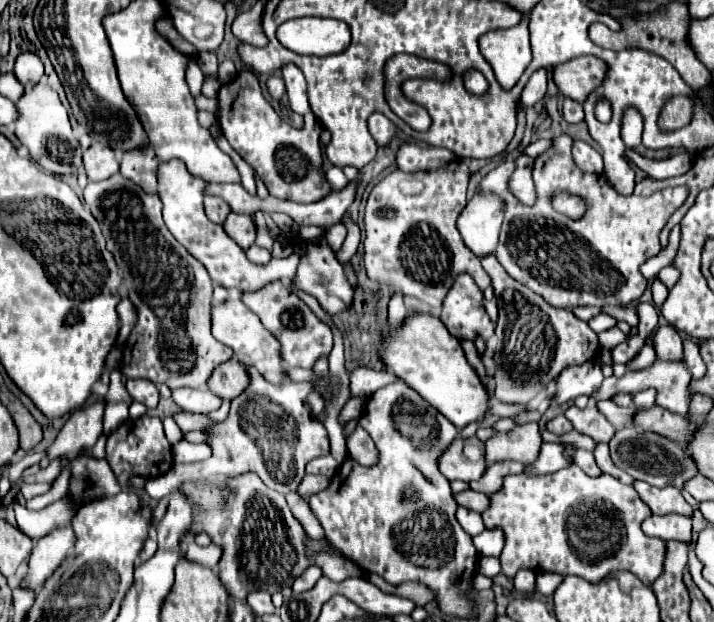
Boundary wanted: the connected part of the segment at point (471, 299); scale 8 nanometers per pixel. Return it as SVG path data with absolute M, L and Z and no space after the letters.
M470 274L458 276L444 300L440 314L452 336L470 340L482 336L484 340L488 340L494 334L494 326L484 310L482 300L482 290L474 284L474 278Z

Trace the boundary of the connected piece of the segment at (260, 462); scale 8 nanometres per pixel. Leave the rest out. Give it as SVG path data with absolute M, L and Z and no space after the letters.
M248 368L248 372L252 382L246 392L232 400L228 418L208 430L212 434L208 440L212 446L212 456L194 464L176 464L166 476L162 474L148 478L146 492L152 500L158 502L160 498L178 490L186 480L194 482L212 476L232 478L250 470L256 472L268 488L286 496L298 490L304 478L304 466L310 460L330 452L330 440L324 424L304 406L304 398L314 390L312 382L270 384L254 368Z

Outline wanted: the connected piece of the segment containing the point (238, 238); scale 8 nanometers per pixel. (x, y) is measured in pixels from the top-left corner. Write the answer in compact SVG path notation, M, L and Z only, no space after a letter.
M230 214L226 222L222 224L226 234L244 250L248 250L254 244L254 222L252 216L240 216L240 214Z

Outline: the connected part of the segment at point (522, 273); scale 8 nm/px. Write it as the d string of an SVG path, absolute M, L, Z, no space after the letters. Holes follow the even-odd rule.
M562 134L554 138L554 146L536 158L534 162L534 182L538 190L536 206L528 208L520 202L506 204L506 218L500 232L500 244L496 248L496 258L504 266L504 270L524 286L538 292L548 304L556 308L576 308L576 306L626 306L636 302L644 290L648 280L640 272L640 264L648 258L656 256L662 246L658 236L666 226L668 218L684 204L688 192L682 186L666 188L654 192L650 196L622 196L608 186L602 174L586 174L576 168L572 158L572 138ZM554 192L568 192L580 196L588 202L588 210L582 218L572 220L556 210L552 210L552 194Z

